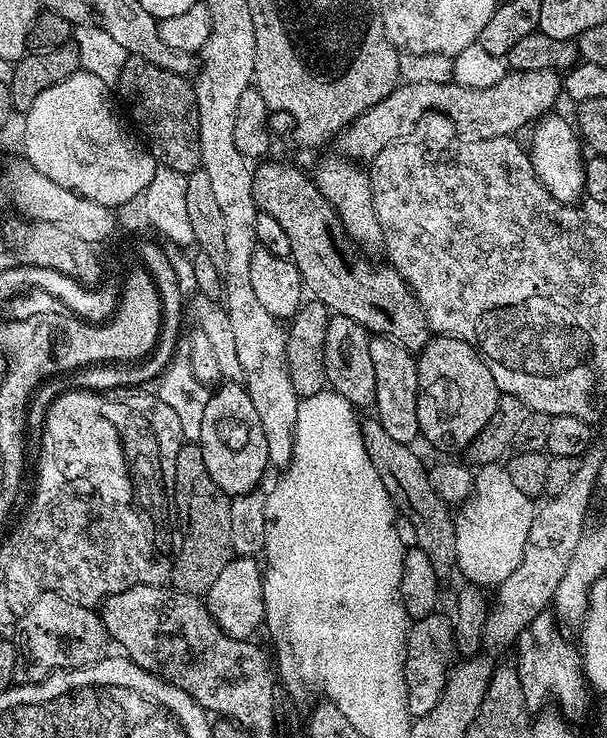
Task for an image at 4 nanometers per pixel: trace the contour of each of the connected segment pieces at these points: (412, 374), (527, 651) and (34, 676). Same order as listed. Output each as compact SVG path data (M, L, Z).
M373 335L370 342L370 359L374 365L374 405L375 419L380 421L382 430L395 438L397 442L412 446L420 436L418 426L418 370L416 369L416 356L409 352L397 340L385 336Z
M551 611L538 614L538 618L534 618L534 622L530 622L530 626L520 636L520 657L514 660L514 666L518 670L518 678L522 682L529 709L536 710L539 704L553 700L569 721L577 722L576 720L582 719L588 712L590 685L585 680L581 649L575 643L572 645L560 633L559 626L561 627L557 617Z
M47 592L37 598L30 610L23 612L15 621L15 628L18 662L14 666L14 681L17 685L37 684L53 672L66 672L69 668L96 664L105 659L108 644L110 648L110 637L99 615L93 609L75 604L57 592Z

